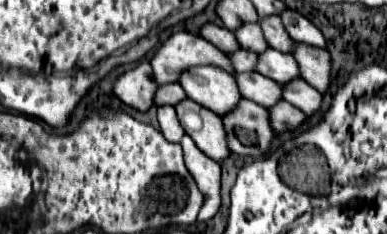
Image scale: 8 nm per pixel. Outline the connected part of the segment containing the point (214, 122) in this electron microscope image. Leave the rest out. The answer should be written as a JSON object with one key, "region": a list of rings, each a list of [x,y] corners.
{"region":[[[189,98],[181,100],[175,106],[175,110],[177,110],[179,116],[183,112],[187,112],[187,110],[199,112],[199,116],[201,116],[201,120],[203,120],[205,126],[199,132],[189,134],[189,136],[195,140],[195,144],[197,144],[197,148],[201,148],[201,152],[205,152],[209,158],[213,158],[217,162],[221,162],[223,158],[227,158],[231,154],[229,148],[227,148],[227,144],[225,144],[225,130],[223,130],[223,122],[221,122],[219,114],[211,112],[205,106],[199,106],[197,102],[193,102]]]}

